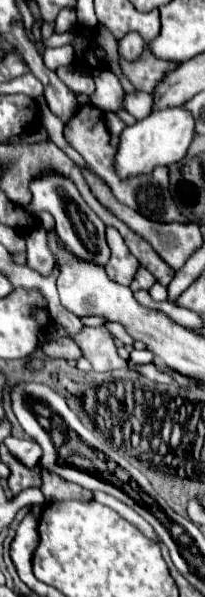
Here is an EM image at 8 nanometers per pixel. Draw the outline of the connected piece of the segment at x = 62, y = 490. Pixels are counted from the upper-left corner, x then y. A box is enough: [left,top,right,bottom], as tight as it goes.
[43,471,93,501]

